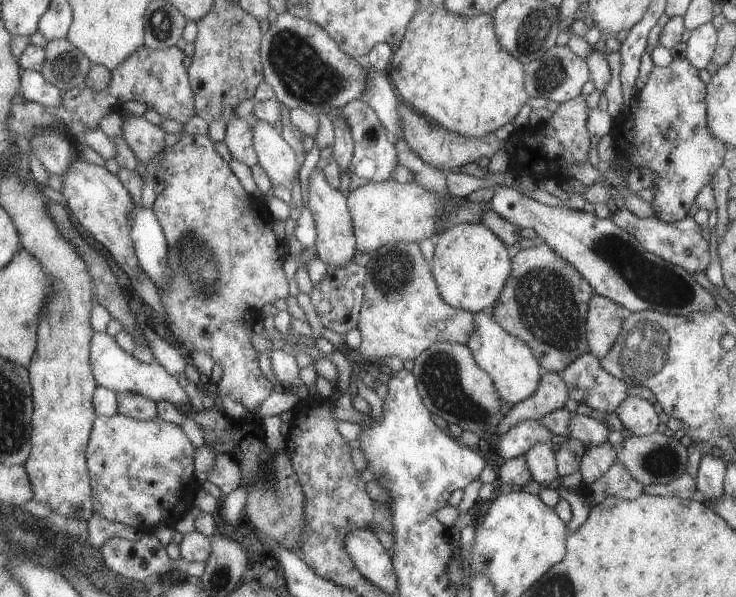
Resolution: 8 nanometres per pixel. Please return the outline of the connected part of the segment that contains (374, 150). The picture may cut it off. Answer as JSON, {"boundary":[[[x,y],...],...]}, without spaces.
{"boundary":[[[353,99],[340,106],[340,116],[346,120],[349,127],[349,134],[354,142],[354,149],[350,160],[350,170],[368,181],[384,181],[390,177],[395,165],[397,165],[397,151],[394,143],[387,135],[386,127],[378,118],[376,112],[363,100]]]}

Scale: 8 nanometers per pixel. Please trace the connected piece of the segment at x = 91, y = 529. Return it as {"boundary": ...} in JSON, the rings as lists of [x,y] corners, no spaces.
{"boundary":[[[95,512],[91,514],[89,520],[86,520],[86,526],[87,541],[90,546],[98,551],[102,544],[114,535],[121,534],[122,537],[128,541],[138,540],[142,535],[142,533],[135,530],[135,528],[131,528],[131,526],[127,526],[127,524],[107,520]]]}

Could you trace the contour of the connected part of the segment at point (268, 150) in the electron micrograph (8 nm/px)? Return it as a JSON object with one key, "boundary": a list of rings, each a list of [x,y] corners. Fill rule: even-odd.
{"boundary":[[[253,118],[250,121],[252,142],[258,157],[258,165],[263,168],[273,187],[284,186],[291,190],[297,179],[299,166],[295,152],[275,131],[273,125]]]}

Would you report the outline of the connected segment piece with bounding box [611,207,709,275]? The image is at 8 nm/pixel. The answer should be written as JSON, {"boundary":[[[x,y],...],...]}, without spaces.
{"boundary":[[[623,207],[611,215],[611,220],[617,226],[622,227],[624,231],[634,235],[637,241],[651,254],[658,255],[668,263],[683,267],[691,275],[705,272],[709,264],[708,242],[701,236],[702,226],[695,223],[693,217],[687,215],[681,220],[666,223],[655,217],[639,218]]]}

